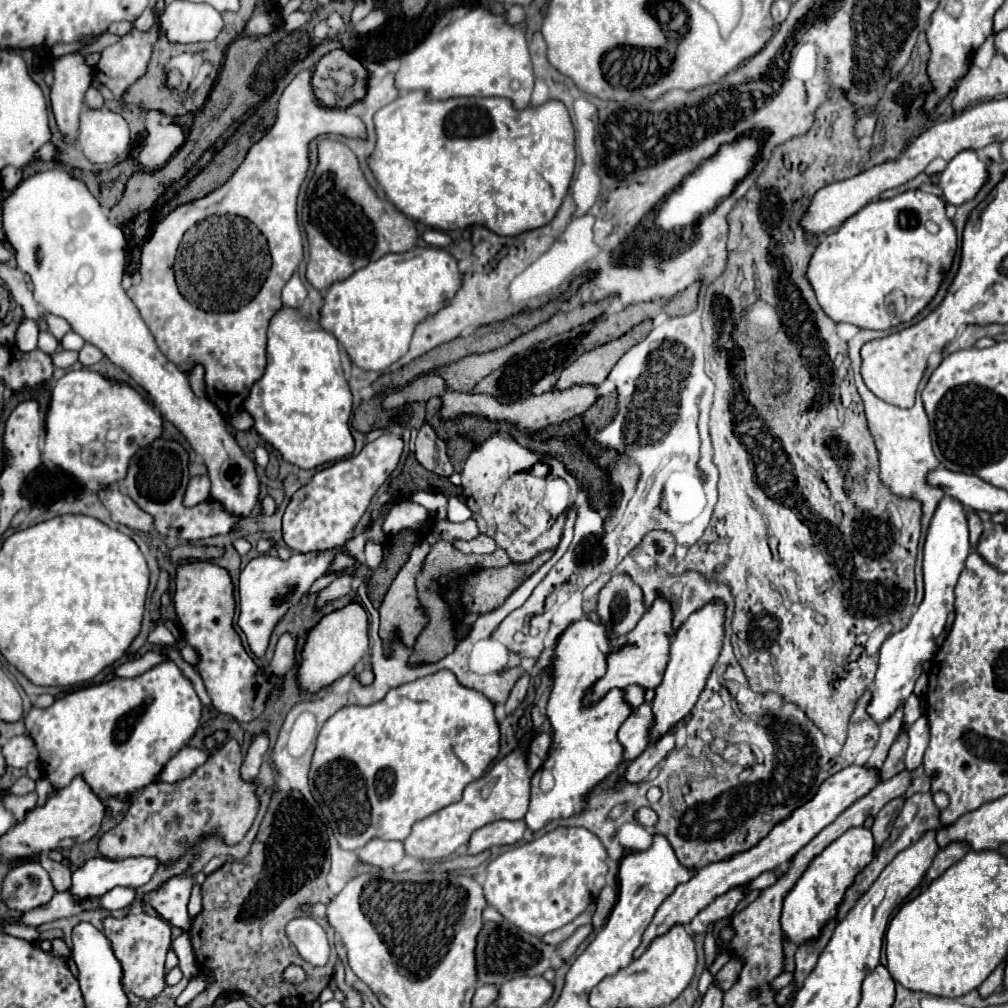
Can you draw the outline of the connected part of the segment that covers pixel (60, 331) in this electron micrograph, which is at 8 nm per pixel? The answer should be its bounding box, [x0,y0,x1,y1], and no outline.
[46,314,70,340]

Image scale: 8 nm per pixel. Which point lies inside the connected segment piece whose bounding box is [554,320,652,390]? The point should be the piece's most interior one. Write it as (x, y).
(593, 367)

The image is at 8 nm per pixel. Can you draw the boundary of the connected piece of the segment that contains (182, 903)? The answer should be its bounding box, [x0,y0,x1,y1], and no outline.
[142,872,194,930]

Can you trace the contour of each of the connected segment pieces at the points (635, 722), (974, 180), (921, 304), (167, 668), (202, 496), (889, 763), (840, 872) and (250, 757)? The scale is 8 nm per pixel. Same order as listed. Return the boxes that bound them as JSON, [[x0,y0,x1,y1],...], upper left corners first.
[[618,704,654,760],[938,150,986,206],[806,190,956,330],[24,660,202,802],[184,476,210,506],[882,726,908,780],[780,828,874,944],[240,732,270,782]]

